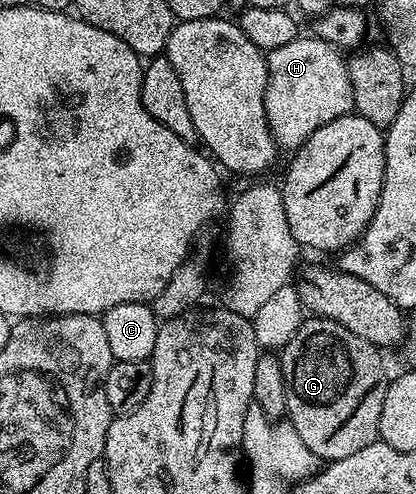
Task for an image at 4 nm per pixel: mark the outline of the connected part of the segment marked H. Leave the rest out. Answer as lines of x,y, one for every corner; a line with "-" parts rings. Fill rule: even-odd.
301,34
294,42
267,53
266,59
268,85
264,105
268,129
276,139
277,149
298,149
314,130
353,111
350,74
341,49
333,48
315,34

